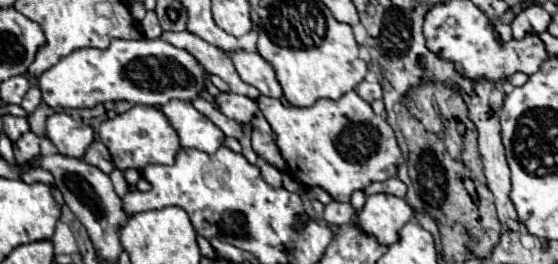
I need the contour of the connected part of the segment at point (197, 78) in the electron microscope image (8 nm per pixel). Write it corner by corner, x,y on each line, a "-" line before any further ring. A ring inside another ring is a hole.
113,40
107,50
97,48
81,48
59,60
39,78
39,90
43,94
43,102
51,108
93,108
105,102
125,100
131,104
145,106
163,106
171,98
193,100
199,96
199,90
205,88
203,68
201,64
185,50
175,48
165,40

